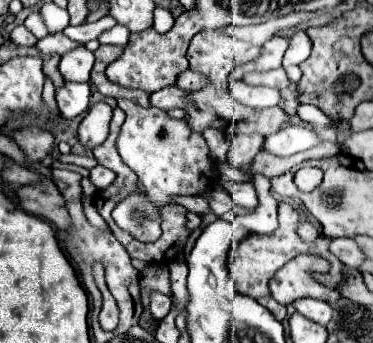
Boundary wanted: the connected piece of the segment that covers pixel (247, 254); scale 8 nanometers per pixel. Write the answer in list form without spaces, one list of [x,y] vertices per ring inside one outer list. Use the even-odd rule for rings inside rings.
[[[280,204],[280,208],[278,208],[278,220],[280,220],[280,226],[278,226],[278,230],[276,230],[272,236],[254,234],[254,236],[250,236],[248,240],[240,242],[236,248],[232,248],[232,250],[230,250],[230,256],[228,256],[228,270],[230,270],[230,276],[232,276],[232,280],[236,282],[236,288],[238,288],[240,294],[254,298],[258,304],[262,304],[264,308],[268,308],[268,310],[274,314],[276,320],[282,322],[282,320],[286,318],[286,308],[284,308],[282,304],[276,304],[276,300],[274,300],[270,294],[266,294],[266,284],[274,278],[274,274],[276,274],[290,258],[298,256],[298,248],[300,248],[300,252],[322,254],[322,256],[330,262],[330,266],[332,266],[330,274],[315,273],[314,278],[321,284],[324,284],[324,286],[332,288],[332,290],[336,290],[336,288],[344,282],[344,266],[342,266],[342,262],[336,260],[336,256],[330,252],[330,242],[332,242],[330,238],[318,236],[312,244],[302,242],[302,238],[296,234],[296,228],[298,228],[298,222],[300,222],[300,216],[298,216],[296,208],[292,208],[290,204]]]

